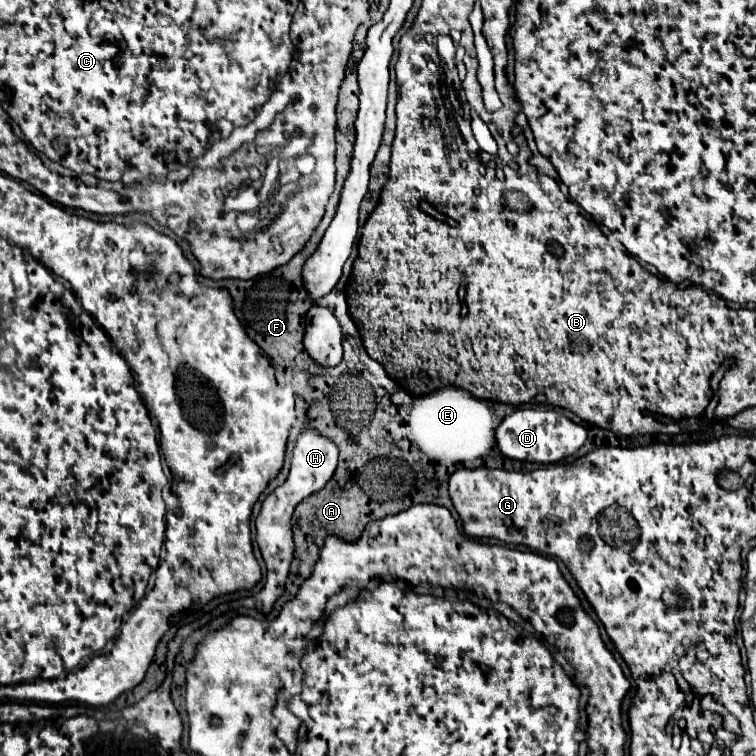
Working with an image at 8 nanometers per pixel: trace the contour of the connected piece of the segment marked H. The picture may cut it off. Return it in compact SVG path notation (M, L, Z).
M312 428L302 430L302 434L296 440L296 448L292 452L292 462L290 462L290 472L288 478L282 486L278 486L264 502L260 516L256 518L256 542L260 546L262 558L266 562L266 584L258 594L264 594L264 614L268 614L276 602L276 598L284 592L284 582L290 570L292 554L294 554L294 542L292 542L292 532L290 532L290 518L296 508L306 496L322 490L326 482L332 478L338 466L338 446L322 436L320 432L314 432Z

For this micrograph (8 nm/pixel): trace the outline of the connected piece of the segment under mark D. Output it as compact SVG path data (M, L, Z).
M530 408L514 410L496 428L498 448L504 456L538 464L554 464L566 456L572 456L586 442L586 438L588 438L586 428L574 424L570 418L566 418L556 410L530 410Z

